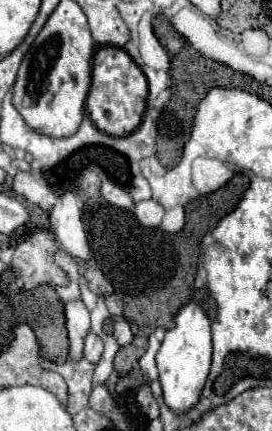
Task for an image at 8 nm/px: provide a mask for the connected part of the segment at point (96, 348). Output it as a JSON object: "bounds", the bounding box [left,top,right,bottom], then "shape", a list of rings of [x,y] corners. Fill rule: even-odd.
{"bounds":[83,333,103,363],"shape":[[[89,333],[87,339],[85,339],[83,357],[85,357],[87,361],[91,361],[91,363],[99,363],[101,353],[103,353],[103,341],[101,341],[95,333]]]}

